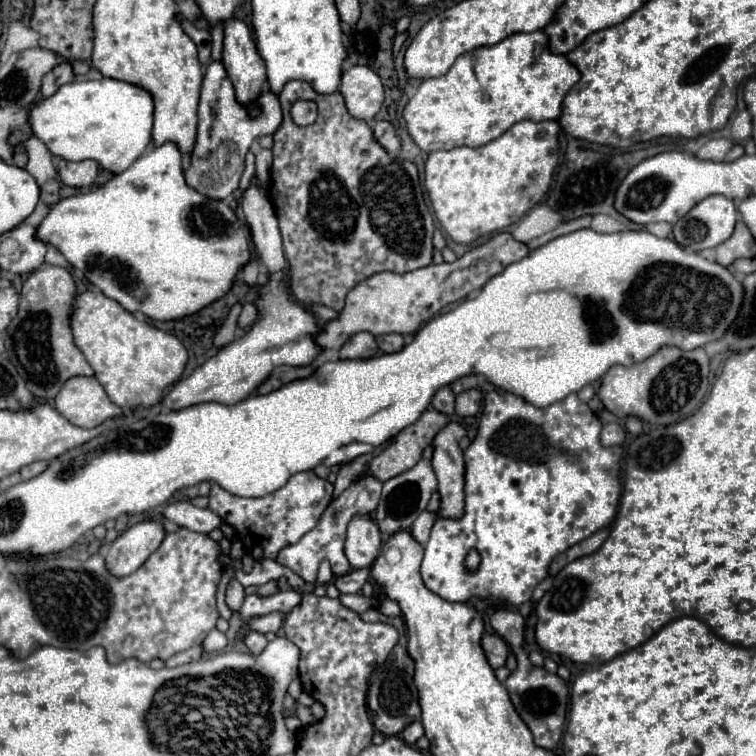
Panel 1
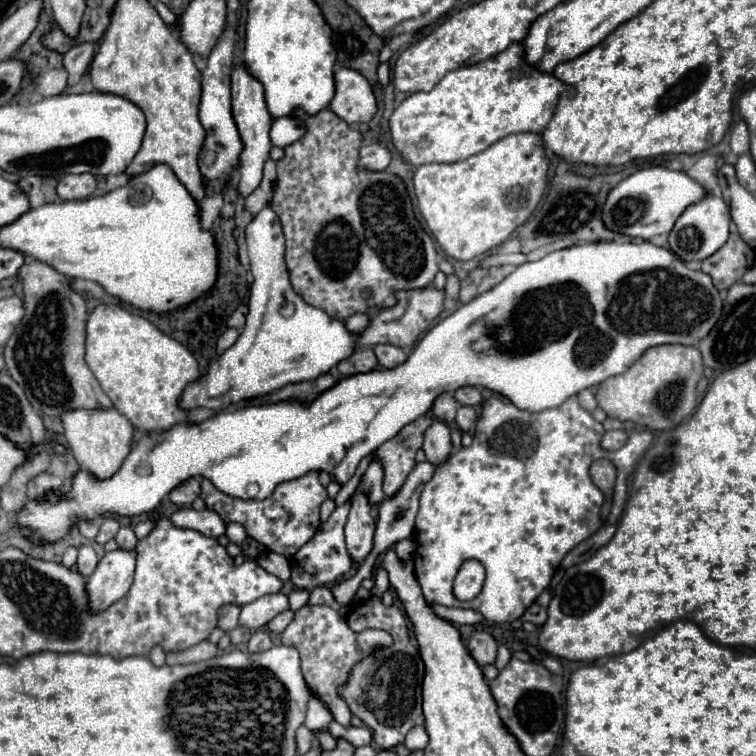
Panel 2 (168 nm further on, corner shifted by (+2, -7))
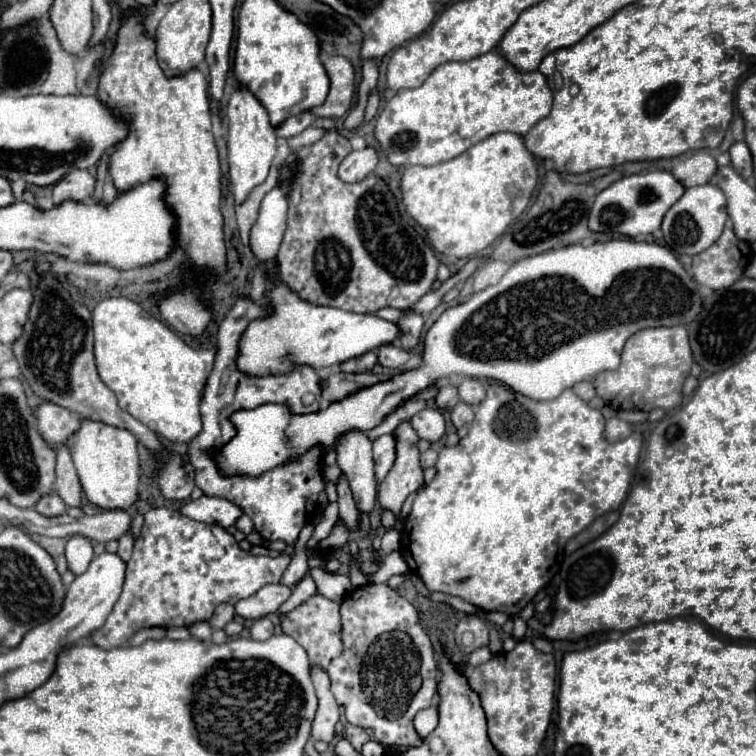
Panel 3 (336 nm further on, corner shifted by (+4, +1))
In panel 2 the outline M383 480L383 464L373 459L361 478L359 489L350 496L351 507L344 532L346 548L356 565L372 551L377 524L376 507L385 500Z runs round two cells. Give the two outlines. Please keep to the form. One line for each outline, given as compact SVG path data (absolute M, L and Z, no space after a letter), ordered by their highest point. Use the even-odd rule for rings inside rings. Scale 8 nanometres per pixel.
M373 459L361 478L359 490L367 493L370 505L378 506L385 500L383 492L384 469L380 460Z
M355 490L350 496L349 514L345 526L346 548L358 565L370 554L377 524L376 506L370 505L367 493Z

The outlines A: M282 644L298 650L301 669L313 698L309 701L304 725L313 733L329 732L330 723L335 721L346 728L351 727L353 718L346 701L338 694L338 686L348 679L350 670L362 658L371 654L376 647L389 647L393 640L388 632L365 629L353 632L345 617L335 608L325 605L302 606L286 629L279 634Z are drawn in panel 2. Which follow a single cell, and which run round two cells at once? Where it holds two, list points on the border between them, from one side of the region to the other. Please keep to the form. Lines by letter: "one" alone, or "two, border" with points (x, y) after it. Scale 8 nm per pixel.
A: two, border (313, 696), (316, 695), (325, 703), (334, 720)

